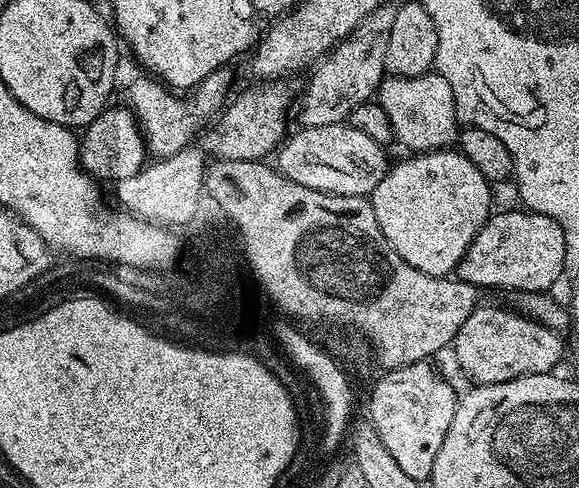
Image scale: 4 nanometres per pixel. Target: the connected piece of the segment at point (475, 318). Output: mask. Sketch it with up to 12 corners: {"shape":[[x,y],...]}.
{"shape":[[479,306],[452,353],[475,385],[554,372],[562,339]]}

